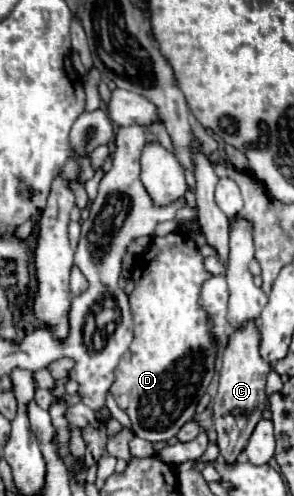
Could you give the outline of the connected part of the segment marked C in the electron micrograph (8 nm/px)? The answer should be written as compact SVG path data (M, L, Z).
M254 323L244 325L242 329L232 333L232 339L222 349L222 369L218 379L218 393L212 399L214 413L214 429L218 433L218 449L226 463L236 463L238 455L246 449L250 435L254 433L258 421L262 419L262 407L266 401L266 375L270 373L270 365L258 353L260 333Z

